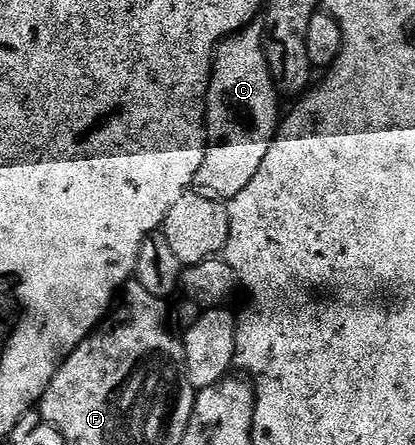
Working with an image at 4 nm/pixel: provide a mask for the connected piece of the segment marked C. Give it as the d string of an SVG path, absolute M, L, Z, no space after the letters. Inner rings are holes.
M254 21L217 44L217 53L213 56L213 73L209 77L209 93L205 97L205 156L195 180L202 192L228 201L251 185L251 177L255 177L259 165L263 165L279 131L277 102L277 86L273 83L265 56L265 24Z

